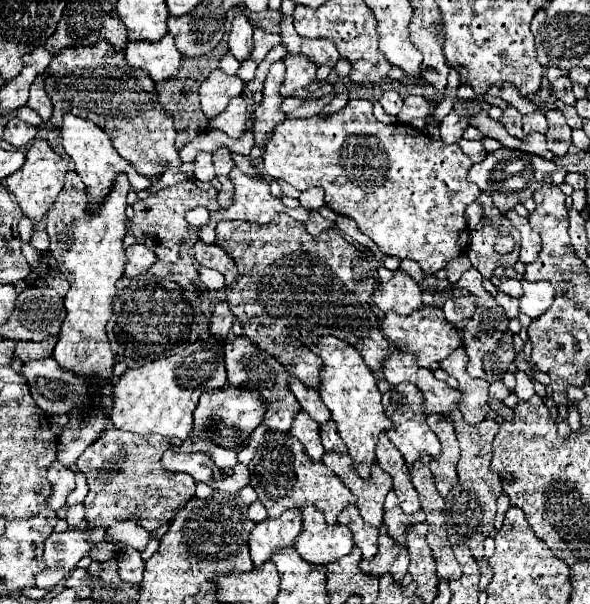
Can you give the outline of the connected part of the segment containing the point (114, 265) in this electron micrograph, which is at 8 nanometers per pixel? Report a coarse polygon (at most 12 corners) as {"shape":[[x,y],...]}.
{"shape":[[126,174],[98,210],[84,182],[46,214],[70,282],[54,358],[104,386],[116,282],[128,262]]}

